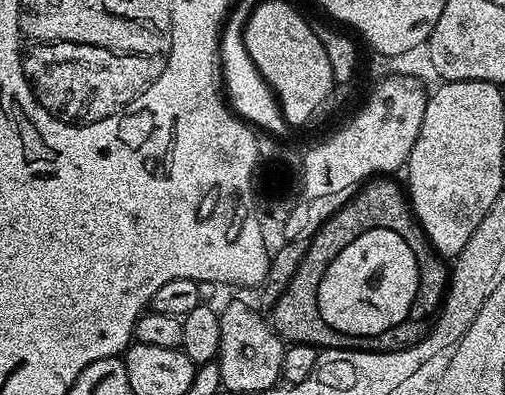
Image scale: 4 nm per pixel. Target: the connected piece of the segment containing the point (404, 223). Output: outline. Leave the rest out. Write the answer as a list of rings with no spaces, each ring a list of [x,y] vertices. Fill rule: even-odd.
[[[373,178],[367,181],[355,195],[348,198],[353,200],[346,201],[344,208],[338,209],[316,233],[311,233],[306,254],[302,254],[302,262],[298,262],[298,270],[294,270],[294,278],[290,278],[286,290],[270,310],[270,323],[281,340],[288,344],[309,344],[317,350],[341,347],[340,333],[324,321],[318,310],[318,286],[322,282],[322,274],[326,274],[326,266],[330,266],[330,262],[338,258],[338,254],[342,254],[342,250],[346,250],[346,246],[350,246],[350,242],[358,238],[358,234],[366,234],[366,230],[371,228],[385,228],[394,230],[394,234],[402,234],[402,238],[406,238],[406,246],[414,250],[420,281],[416,303],[412,305],[410,313],[411,319],[424,320],[428,315],[431,317],[439,313],[444,303],[444,294],[448,291],[449,265],[445,257],[437,252],[417,220],[405,189],[401,185],[399,188],[392,180],[395,179]]]

